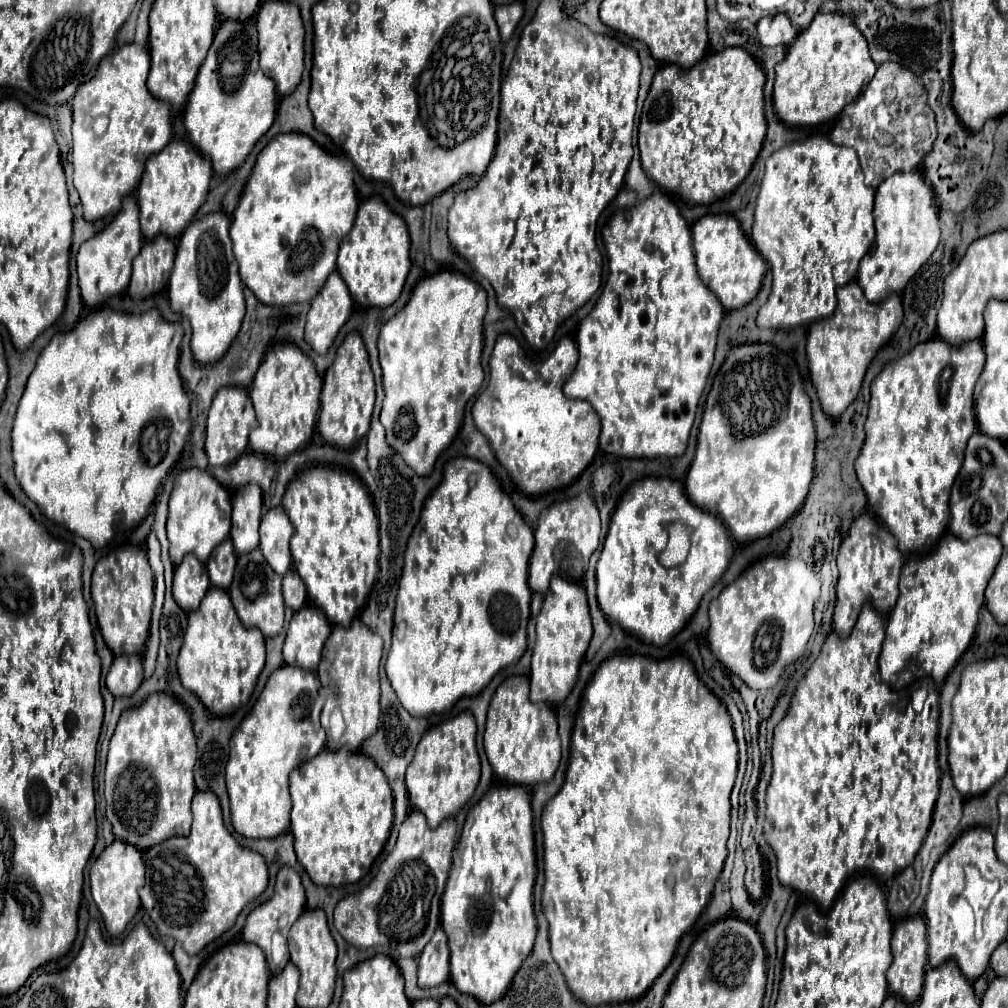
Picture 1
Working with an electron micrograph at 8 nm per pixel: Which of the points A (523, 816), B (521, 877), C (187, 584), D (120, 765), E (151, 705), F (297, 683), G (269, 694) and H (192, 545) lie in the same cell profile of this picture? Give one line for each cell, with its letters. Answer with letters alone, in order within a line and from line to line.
A B
C
D E
F G
H

